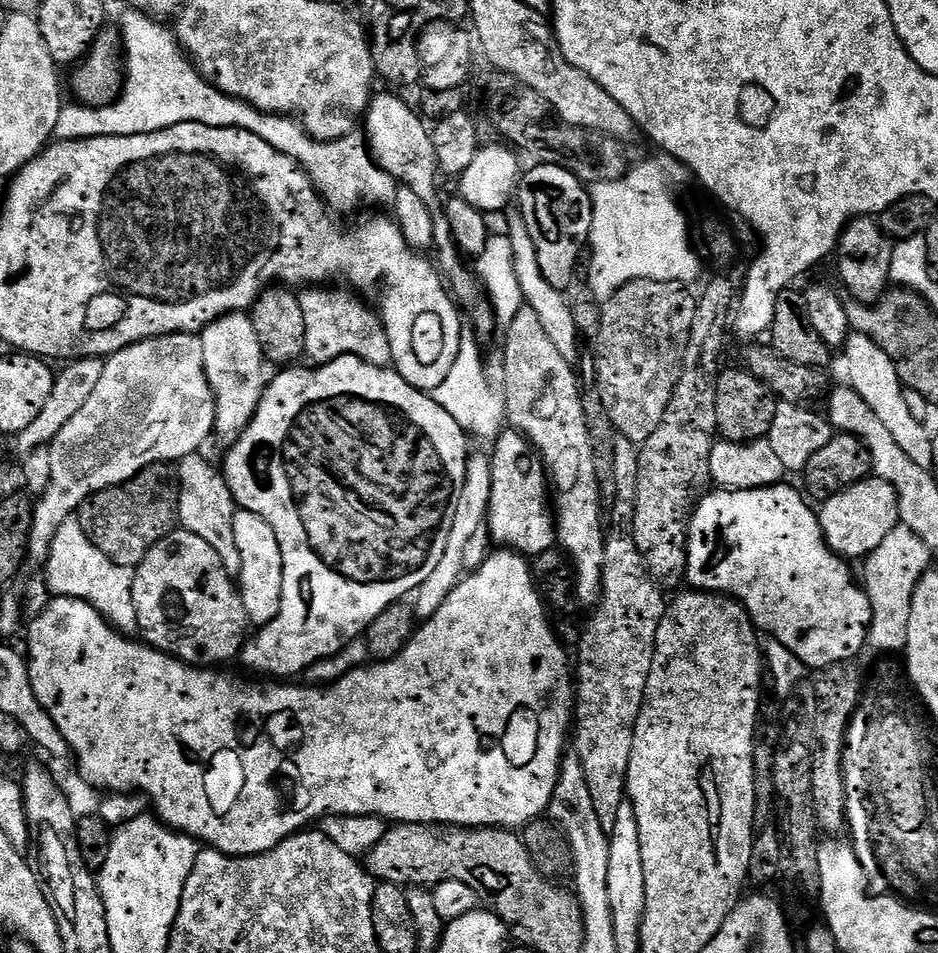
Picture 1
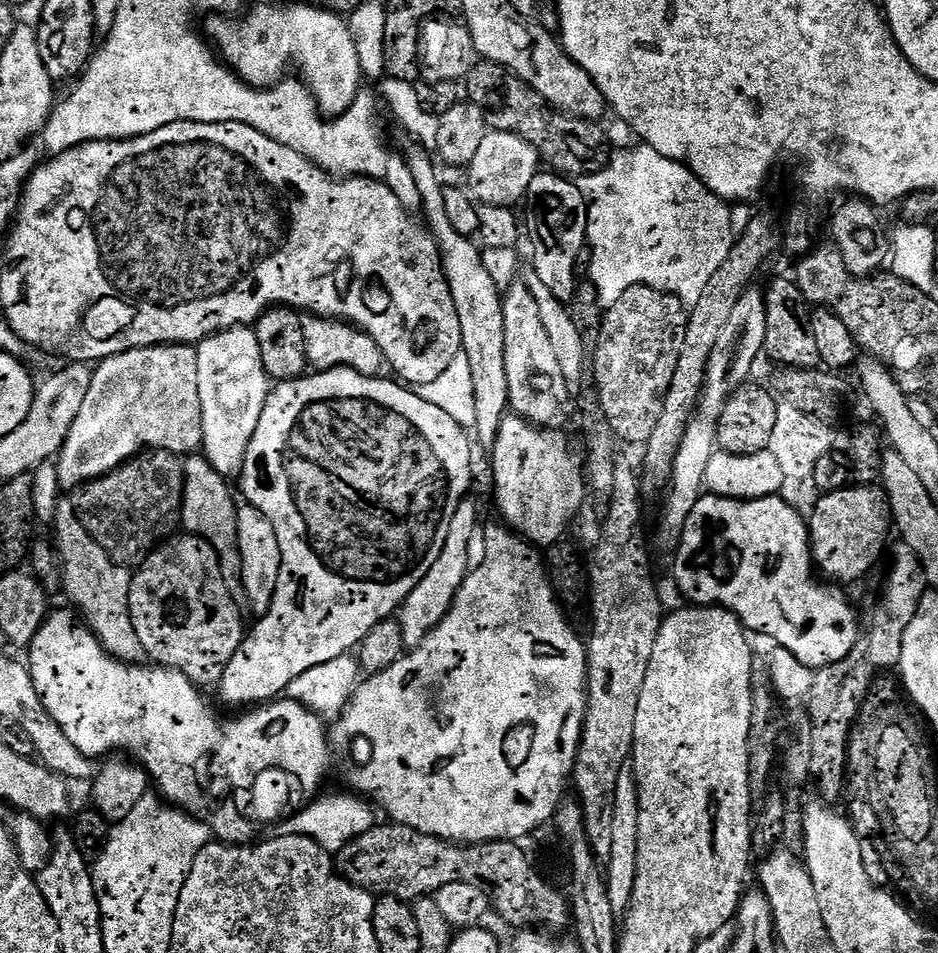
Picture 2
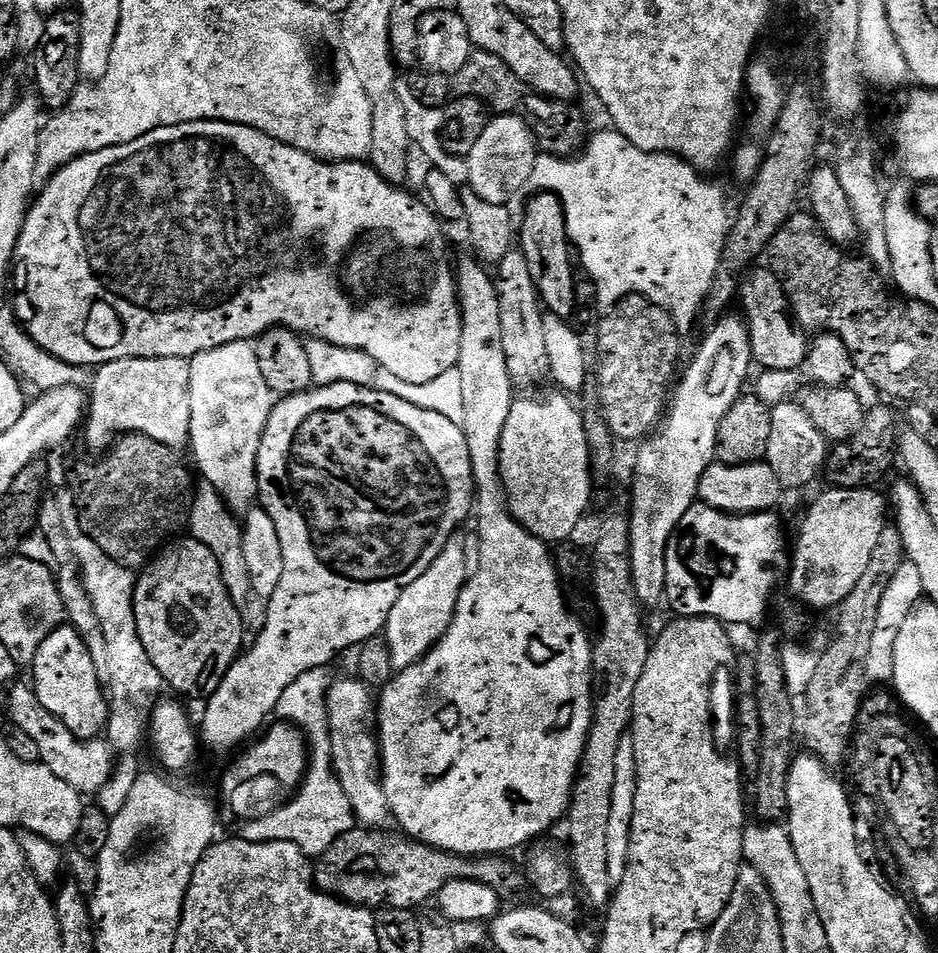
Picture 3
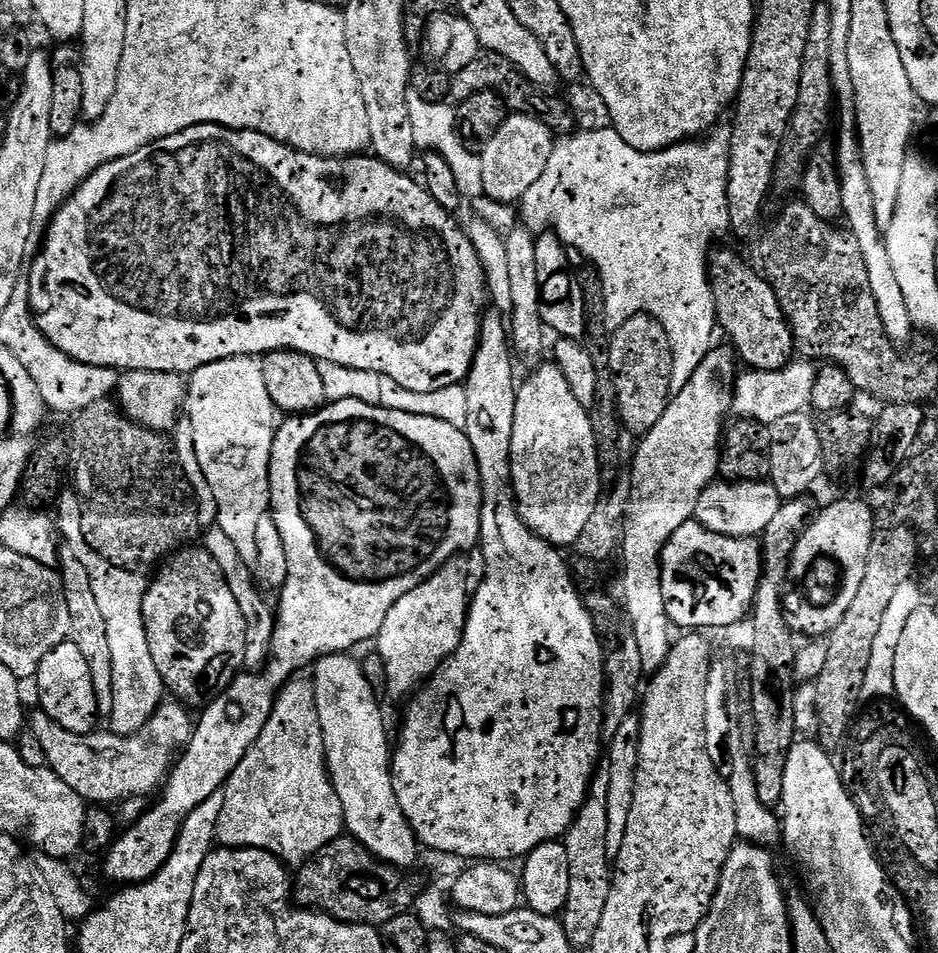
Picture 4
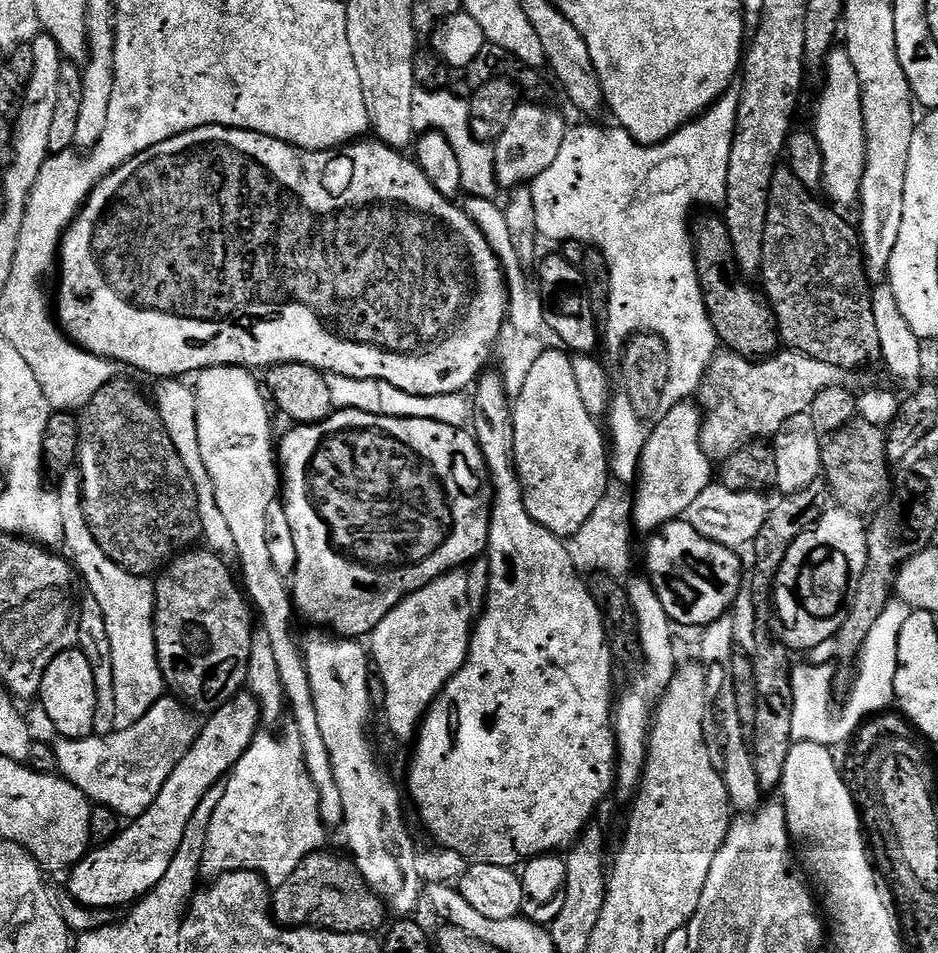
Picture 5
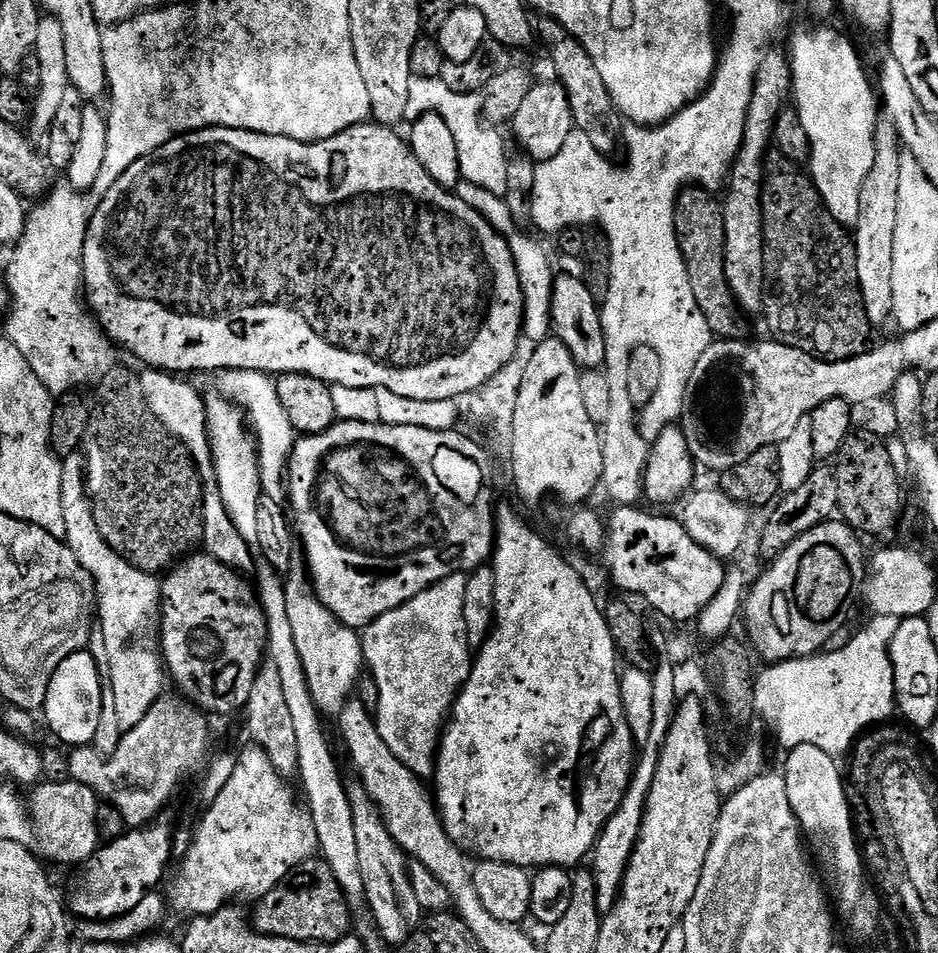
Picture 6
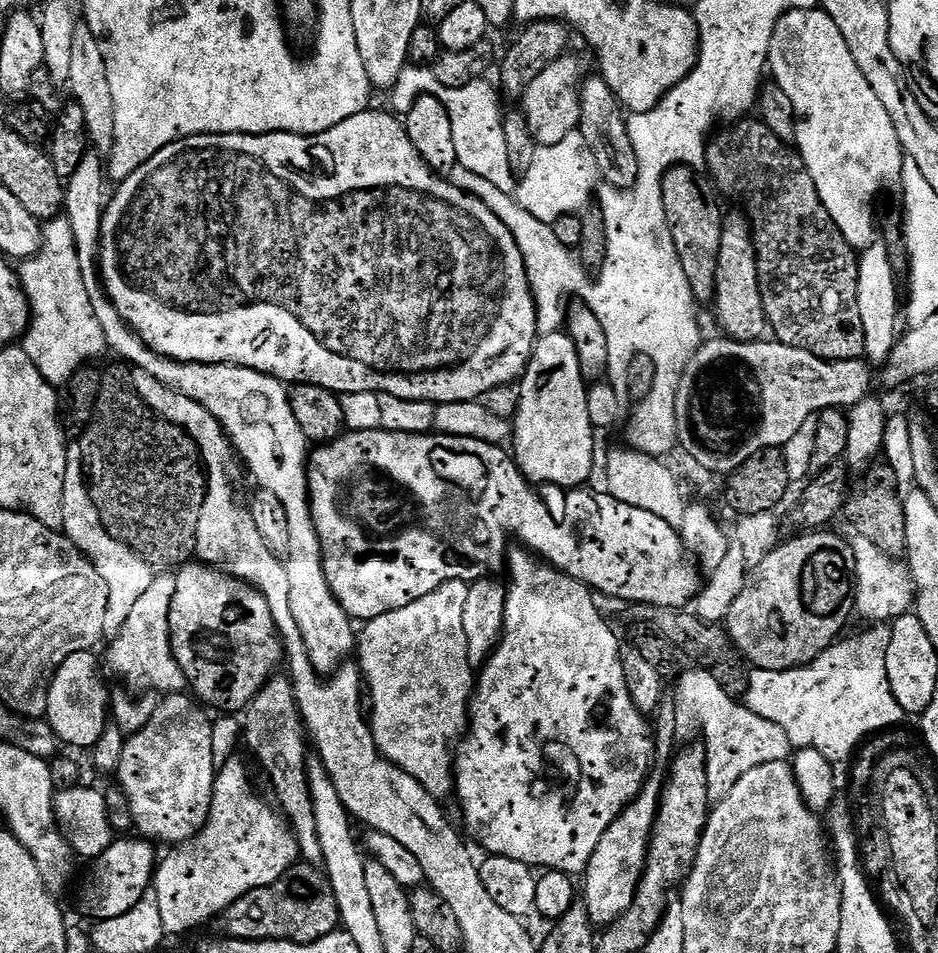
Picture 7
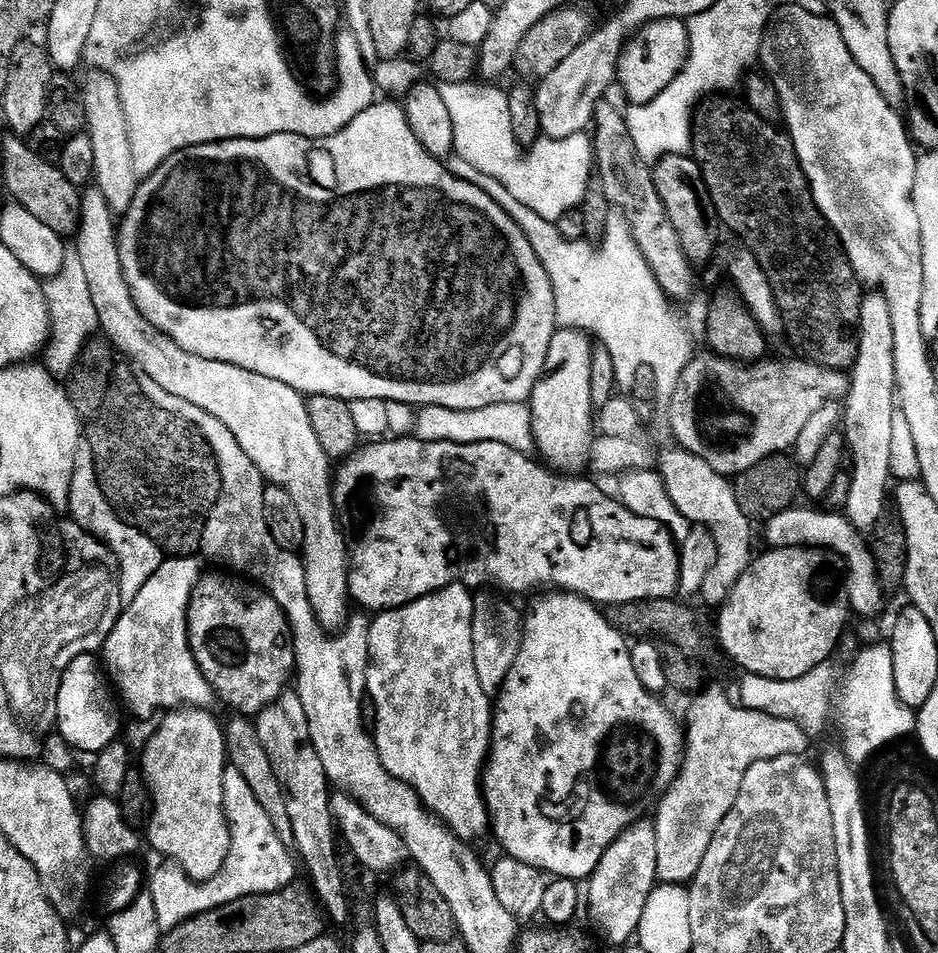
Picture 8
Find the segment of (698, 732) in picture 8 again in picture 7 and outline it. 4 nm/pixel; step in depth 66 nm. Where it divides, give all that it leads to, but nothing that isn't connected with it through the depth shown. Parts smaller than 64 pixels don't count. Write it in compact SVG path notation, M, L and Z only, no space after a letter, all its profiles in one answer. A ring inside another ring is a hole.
M693 667L680 680L680 689L674 693L677 705L693 708L700 719L700 728L704 731L704 761L708 775L708 795L712 798L723 798L742 778L742 774L750 774L763 764L787 761L793 755L792 744L786 738L782 726L774 726L774 722L766 722L766 718L758 718L748 709L747 704L731 697L722 686L718 686L718 678L714 678L705 668Z

